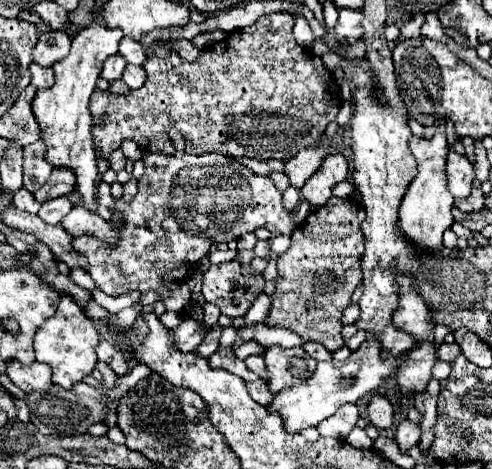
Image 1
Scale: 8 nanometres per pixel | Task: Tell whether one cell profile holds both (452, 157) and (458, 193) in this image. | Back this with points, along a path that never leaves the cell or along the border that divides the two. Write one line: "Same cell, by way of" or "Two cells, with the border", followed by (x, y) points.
Same cell, by way of (456, 175)

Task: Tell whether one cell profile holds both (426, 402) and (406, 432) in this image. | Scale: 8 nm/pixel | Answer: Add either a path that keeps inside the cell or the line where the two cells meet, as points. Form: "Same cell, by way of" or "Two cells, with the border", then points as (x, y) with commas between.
Two cells, with the border (418, 445), (422, 435), (419, 422)

